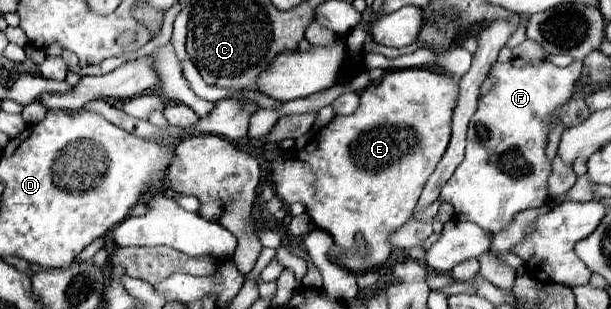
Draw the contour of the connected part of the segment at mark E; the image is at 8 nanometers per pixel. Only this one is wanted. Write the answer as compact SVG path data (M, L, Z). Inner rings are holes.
M406 68L406 70L390 70L386 72L386 76L374 84L370 84L368 88L362 90L360 94L360 106L354 114L350 116L336 116L324 130L320 130L302 150L286 150L286 152L280 152L278 158L272 162L272 180L274 180L274 192L280 200L284 200L284 204L294 204L294 202L302 202L306 206L306 212L308 216L312 218L312 222L326 230L334 242L338 246L342 246L346 250L344 256L340 258L332 258L334 262L346 266L348 270L352 272L368 272L368 270L374 270L376 266L384 264L386 258L390 256L392 252L392 246L388 242L388 236L400 228L404 222L410 220L412 212L414 212L414 206L420 198L420 192L424 188L424 182L428 180L428 176L432 174L432 170L436 168L436 164L440 162L444 150L448 148L448 138L450 138L450 130L452 130L452 114L454 114L454 108L456 108L456 102L458 102L458 80L452 78L450 74L438 74L438 72L432 72L432 70L420 70L420 68ZM356 234L362 234L364 236L364 242L366 242L366 250L368 254L362 256L360 250L358 250L358 242L356 242Z

